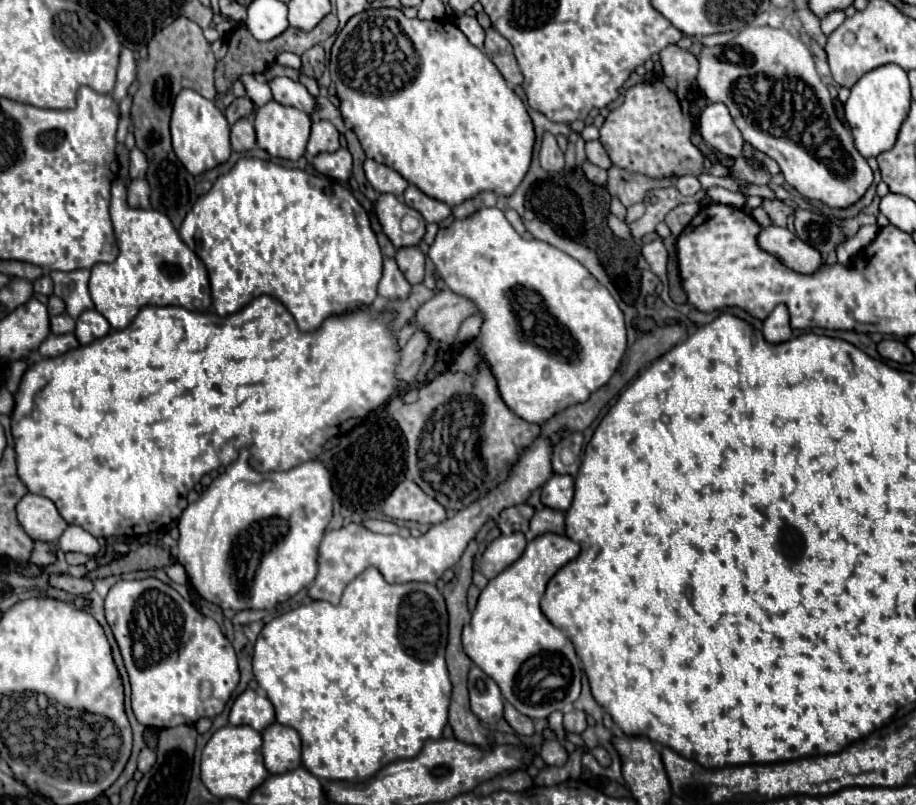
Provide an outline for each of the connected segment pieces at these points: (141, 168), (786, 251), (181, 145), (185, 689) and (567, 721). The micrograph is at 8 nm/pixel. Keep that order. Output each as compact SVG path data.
M134 148L130 152L130 178L132 180L134 178L144 178L146 170L148 170L148 160L144 158L144 152L138 150L138 148Z
M766 226L758 234L758 246L776 256L784 266L800 272L800 274L812 274L820 268L820 254L796 234L792 234L788 228L780 226Z
M184 88L176 96L176 102L172 108L170 130L172 130L172 146L174 146L176 156L180 158L184 168L194 176L226 162L230 152L232 152L232 148L230 148L230 124L228 124L226 116L222 114L222 110L216 108L216 104L212 100L206 100L196 90Z
M158 578L118 580L106 596L106 620L124 656L132 684L132 710L140 724L154 728L172 728L194 724L198 718L214 718L226 706L240 680L236 654L216 620L202 616L188 600Z
M572 710L572 712L564 714L564 728L568 732L582 734L586 730L586 714L582 710Z

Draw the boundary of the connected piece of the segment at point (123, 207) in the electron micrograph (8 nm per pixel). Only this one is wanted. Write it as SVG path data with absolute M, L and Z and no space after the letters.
M120 178L112 184L110 218L114 224L120 254L110 264L94 264L90 276L90 296L96 310L110 322L114 330L122 330L132 322L142 306L182 306L186 310L206 312L212 306L210 282L206 266L196 254L184 246L176 228L166 214L158 210L132 208L126 200L126 182Z

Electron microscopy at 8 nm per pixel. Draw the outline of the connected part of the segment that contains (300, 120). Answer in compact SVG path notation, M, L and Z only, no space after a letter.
M270 100L256 110L256 142L272 156L298 160L306 152L310 124L312 122L306 112Z

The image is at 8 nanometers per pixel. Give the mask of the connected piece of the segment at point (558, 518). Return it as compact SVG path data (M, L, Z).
M542 508L534 514L534 520L530 520L530 532L532 536L540 534L564 534L564 514L552 508Z

